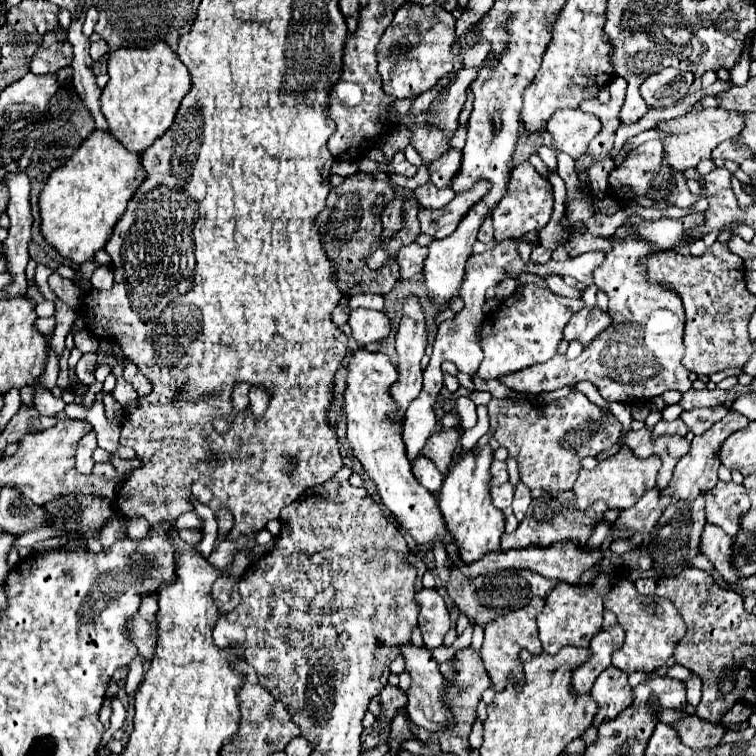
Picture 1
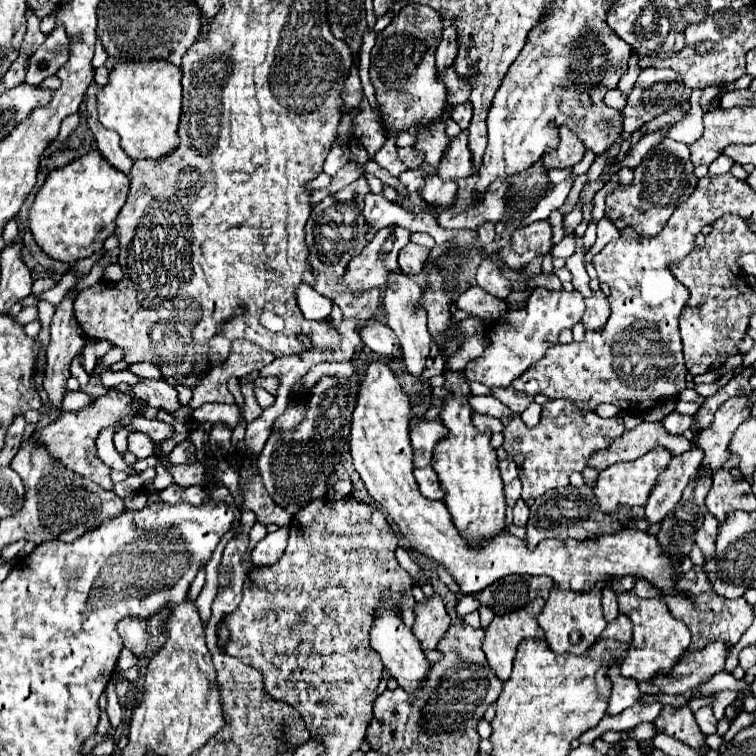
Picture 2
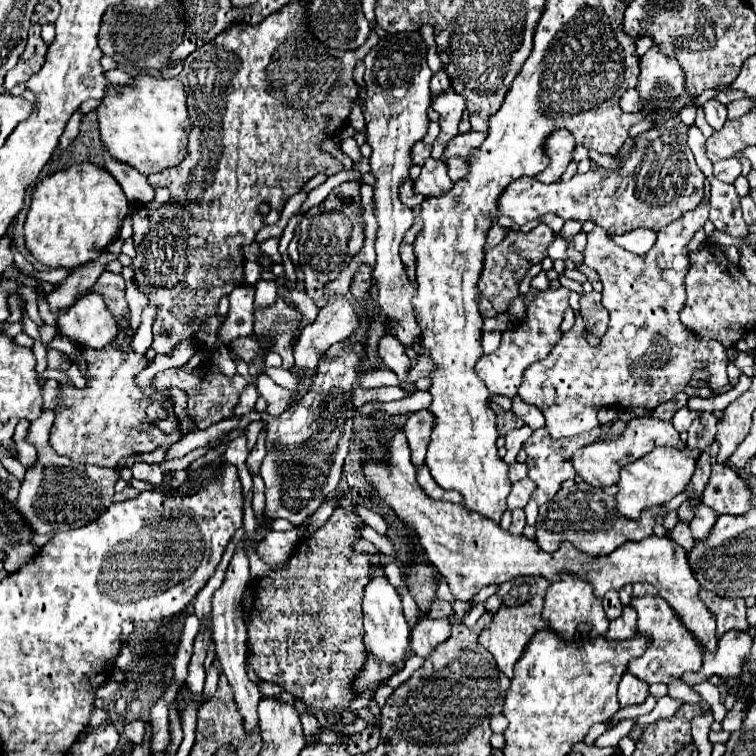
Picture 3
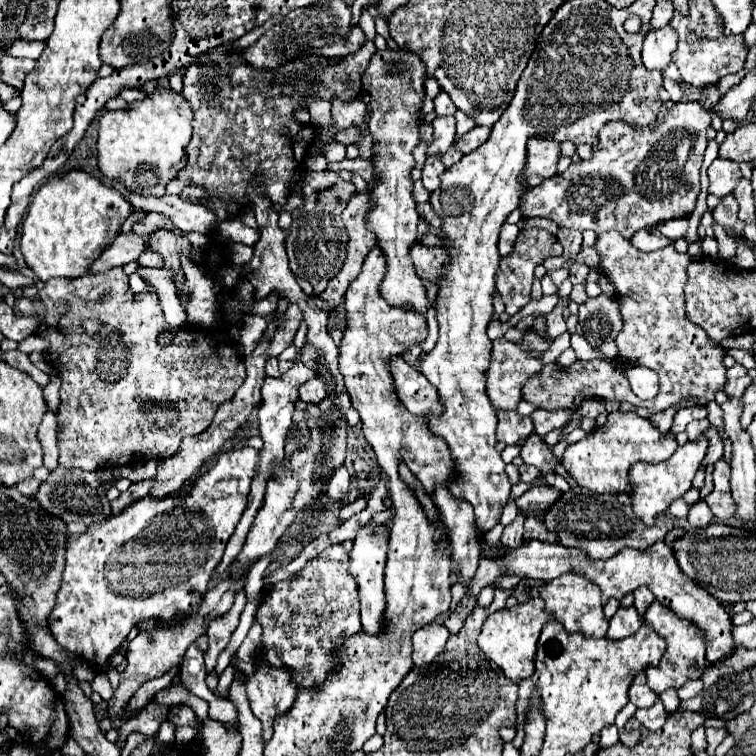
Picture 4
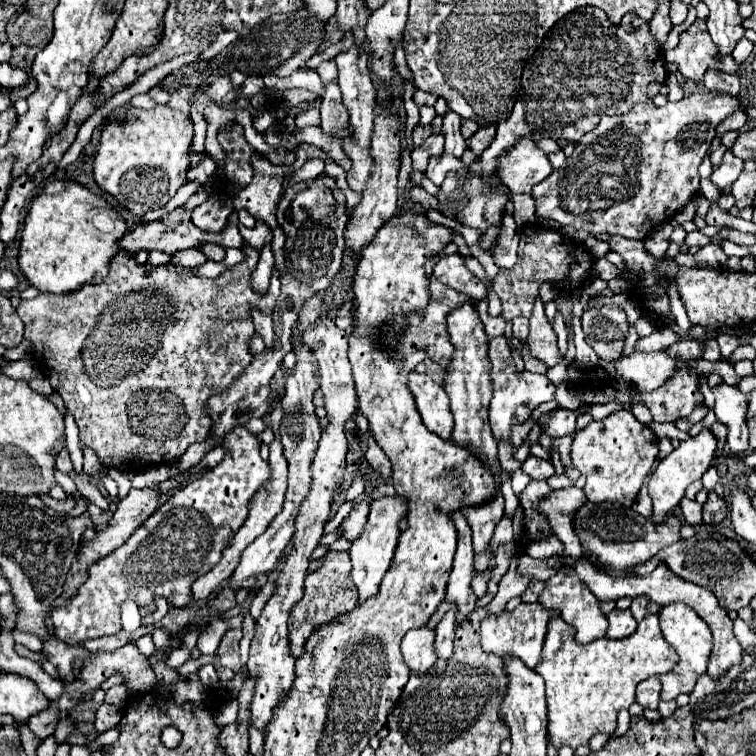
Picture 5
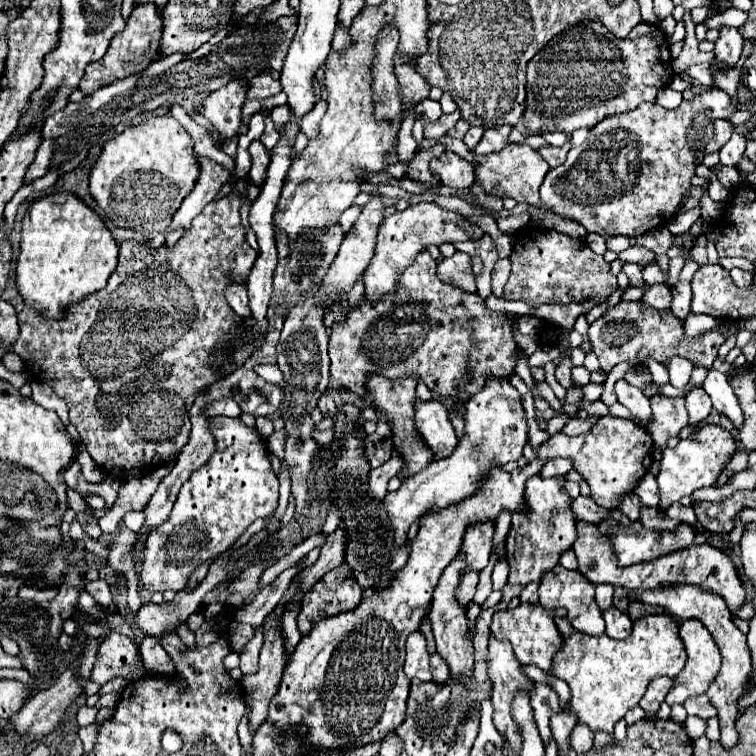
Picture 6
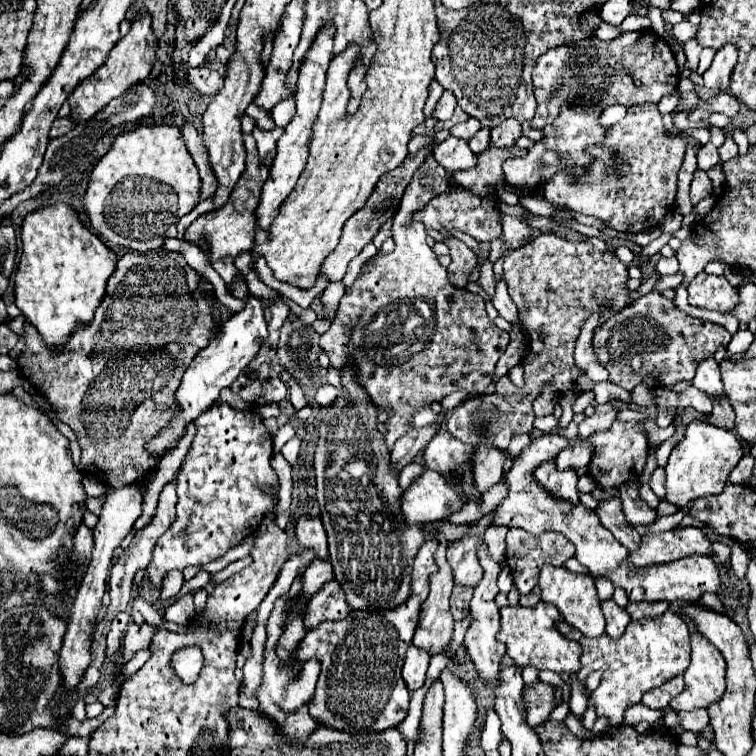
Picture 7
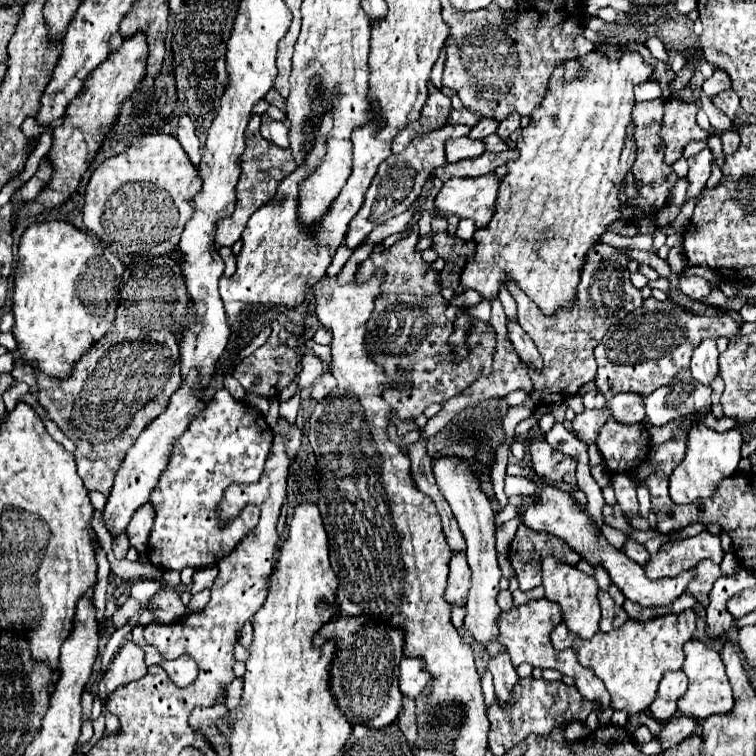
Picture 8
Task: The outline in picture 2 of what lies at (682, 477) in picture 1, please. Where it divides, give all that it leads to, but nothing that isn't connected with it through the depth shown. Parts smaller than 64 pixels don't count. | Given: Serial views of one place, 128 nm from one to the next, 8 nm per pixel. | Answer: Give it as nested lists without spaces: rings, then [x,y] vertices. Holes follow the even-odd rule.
[[[730,398],[718,408],[714,422],[708,428],[700,430],[694,440],[696,448],[704,452],[704,460],[698,472],[706,472],[706,470],[714,472],[724,466],[724,462],[728,460],[726,446],[730,444],[736,428],[746,418],[750,418],[750,410],[746,408],[746,398]]]

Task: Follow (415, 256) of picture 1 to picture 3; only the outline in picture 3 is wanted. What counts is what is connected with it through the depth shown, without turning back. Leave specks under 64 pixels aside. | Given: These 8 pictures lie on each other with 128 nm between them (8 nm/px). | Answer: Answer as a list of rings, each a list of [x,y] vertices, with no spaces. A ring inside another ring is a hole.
[[[402,242],[400,246],[400,256],[402,256],[402,262],[406,266],[406,272],[412,280],[416,280],[416,270],[414,270],[414,252],[412,252],[412,244],[408,242]]]

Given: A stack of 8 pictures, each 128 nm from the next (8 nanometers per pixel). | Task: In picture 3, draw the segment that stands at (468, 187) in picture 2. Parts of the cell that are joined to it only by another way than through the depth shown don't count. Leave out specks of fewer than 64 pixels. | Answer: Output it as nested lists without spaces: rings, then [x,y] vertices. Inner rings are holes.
[[[676,118],[668,120],[662,128],[652,128],[648,132],[642,132],[636,136],[636,144],[632,152],[622,158],[622,168],[620,170],[588,170],[586,174],[576,174],[568,182],[552,182],[552,184],[542,184],[536,178],[518,178],[510,182],[504,192],[498,198],[498,210],[492,222],[496,224],[500,216],[510,216],[516,226],[524,226],[548,212],[554,212],[562,216],[564,220],[568,218],[578,218],[582,222],[594,220],[600,228],[604,228],[608,234],[626,234],[636,228],[650,228],[658,232],[660,228],[668,226],[676,218],[680,218],[686,210],[694,210],[698,202],[704,196],[704,174],[696,166],[694,154],[686,144],[686,130],[688,126],[682,124]],[[454,158],[454,160],[450,160],[448,164],[448,174],[450,174],[450,178],[454,180],[454,182],[458,182],[458,180],[462,180],[462,178],[466,178],[468,176],[468,164],[466,164],[466,160],[462,158]]]

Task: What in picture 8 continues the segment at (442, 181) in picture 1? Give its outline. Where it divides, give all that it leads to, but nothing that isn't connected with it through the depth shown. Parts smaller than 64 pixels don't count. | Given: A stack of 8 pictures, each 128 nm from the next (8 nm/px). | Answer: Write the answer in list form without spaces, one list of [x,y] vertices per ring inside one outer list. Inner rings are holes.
[[[510,114],[510,118],[506,118],[506,120],[500,122],[496,134],[498,134],[502,140],[508,140],[508,136],[510,136],[518,126],[520,126],[520,116],[518,116],[518,114]]]

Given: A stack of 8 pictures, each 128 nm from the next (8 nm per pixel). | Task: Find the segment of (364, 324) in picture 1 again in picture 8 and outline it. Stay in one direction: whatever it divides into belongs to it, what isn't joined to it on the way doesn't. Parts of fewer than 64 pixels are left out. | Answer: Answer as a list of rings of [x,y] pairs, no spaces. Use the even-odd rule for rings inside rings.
[[[440,456],[434,460],[432,464],[436,482],[440,492],[444,494],[444,498],[448,500],[458,526],[466,538],[466,556],[472,568],[472,588],[468,592],[468,600],[466,600],[466,618],[464,618],[464,628],[468,630],[468,634],[482,646],[488,646],[490,642],[494,642],[498,638],[498,616],[500,616],[500,608],[496,604],[496,596],[498,596],[498,580],[502,578],[502,572],[498,568],[496,562],[496,536],[494,536],[494,510],[490,508],[490,500],[488,496],[482,492],[480,488],[480,480],[474,476],[474,472],[470,470],[470,466],[464,462],[464,458],[458,456]]]

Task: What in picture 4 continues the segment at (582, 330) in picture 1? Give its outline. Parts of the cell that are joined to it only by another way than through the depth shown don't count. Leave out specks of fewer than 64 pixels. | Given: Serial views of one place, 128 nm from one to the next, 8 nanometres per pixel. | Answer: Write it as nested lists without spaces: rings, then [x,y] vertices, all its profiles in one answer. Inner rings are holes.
[[[600,294],[596,298],[588,298],[588,302],[580,304],[578,316],[584,336],[596,344],[614,340],[614,334],[622,328],[622,318],[618,318],[618,302],[614,302],[612,296]]]

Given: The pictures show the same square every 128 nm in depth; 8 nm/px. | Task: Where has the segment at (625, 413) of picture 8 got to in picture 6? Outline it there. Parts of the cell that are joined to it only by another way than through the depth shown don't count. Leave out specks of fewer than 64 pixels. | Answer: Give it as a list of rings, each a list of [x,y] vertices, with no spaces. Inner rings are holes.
[[[590,416],[588,420],[582,420],[582,418],[570,418],[564,428],[562,428],[562,434],[568,434],[568,436],[578,436],[578,434],[584,434],[588,432],[592,426],[594,426],[594,420],[598,420],[600,416]]]

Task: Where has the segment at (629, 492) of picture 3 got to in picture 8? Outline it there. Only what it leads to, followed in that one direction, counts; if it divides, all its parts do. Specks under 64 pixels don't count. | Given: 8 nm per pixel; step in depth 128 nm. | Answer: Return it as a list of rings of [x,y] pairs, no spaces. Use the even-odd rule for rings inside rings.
[[[694,424],[688,430],[686,454],[670,474],[670,498],[674,500],[674,504],[690,504],[696,498],[706,498],[714,494],[718,484],[736,472],[740,462],[740,446],[742,446],[742,436],[740,430],[736,428],[726,432],[716,432],[712,428],[706,428],[704,424]]]

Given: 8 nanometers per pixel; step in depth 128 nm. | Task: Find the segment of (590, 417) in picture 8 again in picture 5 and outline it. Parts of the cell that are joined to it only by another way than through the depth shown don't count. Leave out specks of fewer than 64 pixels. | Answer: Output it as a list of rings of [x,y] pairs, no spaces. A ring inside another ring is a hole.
[[[528,456],[528,460],[522,464],[522,470],[534,480],[548,480],[550,476],[554,476],[554,466],[548,460],[536,456]]]

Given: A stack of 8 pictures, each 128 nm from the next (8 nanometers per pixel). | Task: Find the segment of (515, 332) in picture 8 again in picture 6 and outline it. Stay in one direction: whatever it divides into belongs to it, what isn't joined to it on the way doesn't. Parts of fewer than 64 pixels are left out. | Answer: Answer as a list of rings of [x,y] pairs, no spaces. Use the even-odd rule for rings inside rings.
[[[500,258],[492,270],[492,294],[496,298],[502,298],[502,290],[506,284],[506,278],[510,274],[510,260],[508,258]]]

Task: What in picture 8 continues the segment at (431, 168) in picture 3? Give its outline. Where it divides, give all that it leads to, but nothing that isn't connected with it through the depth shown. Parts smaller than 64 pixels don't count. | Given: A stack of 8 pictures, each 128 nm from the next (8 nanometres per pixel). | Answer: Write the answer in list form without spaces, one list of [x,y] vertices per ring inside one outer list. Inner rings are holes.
[[[450,138],[446,140],[446,160],[448,162],[460,162],[468,158],[476,158],[484,154],[484,142],[472,140],[472,138]]]

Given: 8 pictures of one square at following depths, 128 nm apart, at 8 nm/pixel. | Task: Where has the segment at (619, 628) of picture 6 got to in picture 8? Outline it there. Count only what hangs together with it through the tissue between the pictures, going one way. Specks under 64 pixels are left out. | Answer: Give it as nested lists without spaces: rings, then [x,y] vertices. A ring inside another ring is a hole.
[[[600,592],[598,594],[600,598],[600,608],[602,608],[602,620],[600,620],[600,630],[602,632],[610,632],[610,630],[616,630],[620,628],[626,620],[628,620],[628,614],[622,606],[614,604],[614,600],[610,598],[608,592]]]

